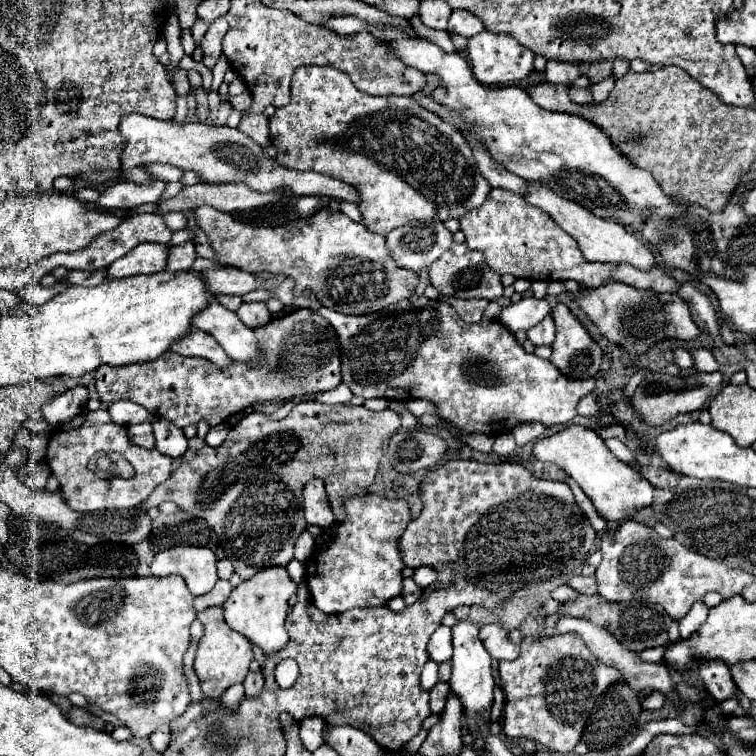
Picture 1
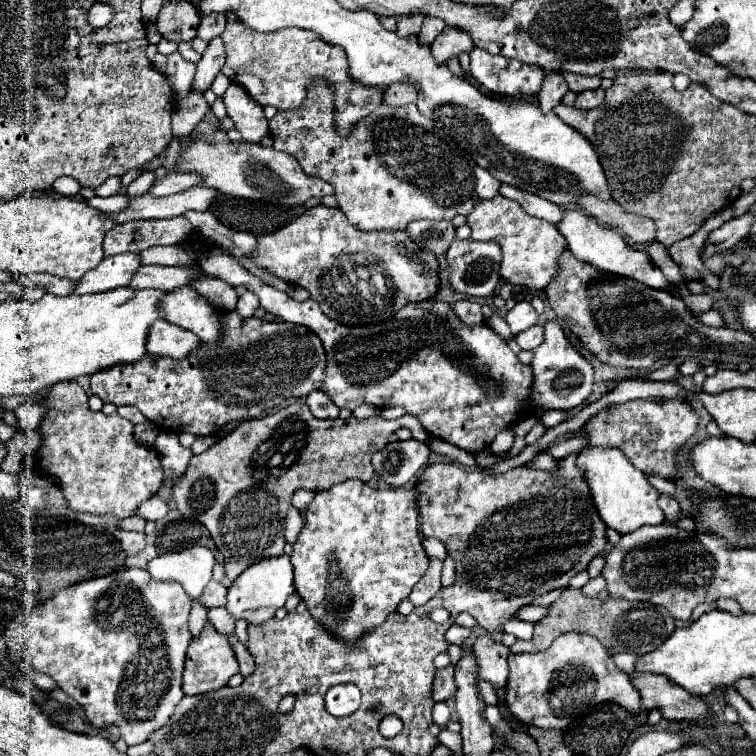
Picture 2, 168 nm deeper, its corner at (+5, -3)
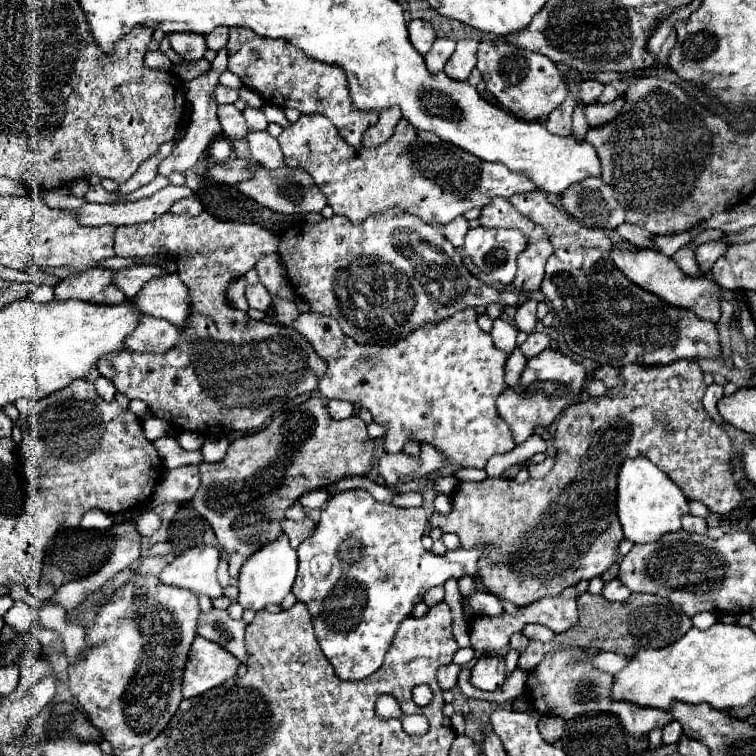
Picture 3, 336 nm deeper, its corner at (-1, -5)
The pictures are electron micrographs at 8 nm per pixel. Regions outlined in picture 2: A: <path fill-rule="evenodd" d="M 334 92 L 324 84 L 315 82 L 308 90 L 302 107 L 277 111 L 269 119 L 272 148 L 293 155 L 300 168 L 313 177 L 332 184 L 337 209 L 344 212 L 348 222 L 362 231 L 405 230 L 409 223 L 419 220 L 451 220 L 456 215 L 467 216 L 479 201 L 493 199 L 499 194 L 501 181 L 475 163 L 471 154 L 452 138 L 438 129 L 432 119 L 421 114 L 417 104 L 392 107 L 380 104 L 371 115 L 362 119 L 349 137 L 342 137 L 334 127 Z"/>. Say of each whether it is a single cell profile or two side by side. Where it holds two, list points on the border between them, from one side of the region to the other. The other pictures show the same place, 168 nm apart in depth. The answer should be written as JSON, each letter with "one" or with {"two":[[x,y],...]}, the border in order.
{"A":"one"}

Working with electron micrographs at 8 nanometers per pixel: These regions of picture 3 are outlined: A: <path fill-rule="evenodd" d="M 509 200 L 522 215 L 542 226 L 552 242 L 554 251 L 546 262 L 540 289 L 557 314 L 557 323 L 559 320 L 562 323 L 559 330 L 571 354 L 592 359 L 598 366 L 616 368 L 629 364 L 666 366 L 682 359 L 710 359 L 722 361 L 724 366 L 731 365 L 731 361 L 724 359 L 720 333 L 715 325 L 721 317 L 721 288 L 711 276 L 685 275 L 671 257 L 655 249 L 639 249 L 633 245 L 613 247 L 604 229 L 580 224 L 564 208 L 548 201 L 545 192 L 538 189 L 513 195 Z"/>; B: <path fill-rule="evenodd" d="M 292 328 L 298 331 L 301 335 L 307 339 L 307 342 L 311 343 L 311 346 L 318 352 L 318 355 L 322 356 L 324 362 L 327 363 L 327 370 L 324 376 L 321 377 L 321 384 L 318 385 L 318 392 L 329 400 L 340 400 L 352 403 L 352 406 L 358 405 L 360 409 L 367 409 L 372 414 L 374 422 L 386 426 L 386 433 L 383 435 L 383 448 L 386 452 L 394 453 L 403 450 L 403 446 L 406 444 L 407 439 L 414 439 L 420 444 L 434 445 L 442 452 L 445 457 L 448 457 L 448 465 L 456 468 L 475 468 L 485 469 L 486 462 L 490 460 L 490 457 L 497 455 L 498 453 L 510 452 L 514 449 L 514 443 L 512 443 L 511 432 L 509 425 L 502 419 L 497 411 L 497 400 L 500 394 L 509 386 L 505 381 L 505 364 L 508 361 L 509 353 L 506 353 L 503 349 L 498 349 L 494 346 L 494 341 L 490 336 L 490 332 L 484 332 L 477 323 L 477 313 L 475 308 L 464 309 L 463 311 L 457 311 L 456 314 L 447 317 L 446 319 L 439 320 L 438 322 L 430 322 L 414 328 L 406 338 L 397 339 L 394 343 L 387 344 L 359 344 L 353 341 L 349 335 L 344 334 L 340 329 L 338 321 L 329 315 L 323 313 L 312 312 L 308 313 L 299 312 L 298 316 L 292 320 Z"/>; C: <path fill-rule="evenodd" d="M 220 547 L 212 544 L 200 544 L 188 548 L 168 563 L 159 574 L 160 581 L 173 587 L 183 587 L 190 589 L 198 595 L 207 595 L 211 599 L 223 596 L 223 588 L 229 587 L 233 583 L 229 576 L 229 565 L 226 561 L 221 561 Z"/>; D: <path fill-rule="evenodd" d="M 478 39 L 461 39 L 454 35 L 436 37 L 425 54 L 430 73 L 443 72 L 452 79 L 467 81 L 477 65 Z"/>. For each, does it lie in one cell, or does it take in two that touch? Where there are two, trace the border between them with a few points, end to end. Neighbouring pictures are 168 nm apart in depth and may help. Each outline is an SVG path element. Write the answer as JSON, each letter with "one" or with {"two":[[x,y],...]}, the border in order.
{"A":{"two":[[613,247],[609,253],[613,263],[641,288],[715,323]]},"B":"one","C":{"two":[[220,559],[216,567],[216,578],[222,588]]},"D":{"two":[[457,39],[454,49],[445,61],[443,71]]}}

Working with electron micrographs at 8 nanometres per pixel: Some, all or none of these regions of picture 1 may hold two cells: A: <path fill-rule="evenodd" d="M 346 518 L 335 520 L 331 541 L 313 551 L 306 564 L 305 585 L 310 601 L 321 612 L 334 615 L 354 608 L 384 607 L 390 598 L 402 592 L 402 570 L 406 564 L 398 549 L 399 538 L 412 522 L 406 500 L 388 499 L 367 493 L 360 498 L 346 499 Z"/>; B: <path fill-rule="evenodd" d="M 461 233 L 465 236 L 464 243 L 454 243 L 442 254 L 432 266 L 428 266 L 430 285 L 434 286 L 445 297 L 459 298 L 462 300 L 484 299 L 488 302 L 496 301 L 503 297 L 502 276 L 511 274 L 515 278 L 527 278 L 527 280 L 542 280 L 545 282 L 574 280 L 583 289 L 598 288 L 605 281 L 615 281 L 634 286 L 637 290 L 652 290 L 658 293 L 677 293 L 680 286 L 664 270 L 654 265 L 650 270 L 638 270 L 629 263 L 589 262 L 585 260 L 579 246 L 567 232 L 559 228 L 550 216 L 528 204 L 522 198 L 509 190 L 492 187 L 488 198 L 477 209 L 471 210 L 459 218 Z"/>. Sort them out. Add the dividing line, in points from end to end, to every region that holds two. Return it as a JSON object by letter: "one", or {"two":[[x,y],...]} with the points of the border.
{"A":"one","B":{"two":[[463,243],[471,249],[479,250],[483,254],[484,261],[501,276]]}}

